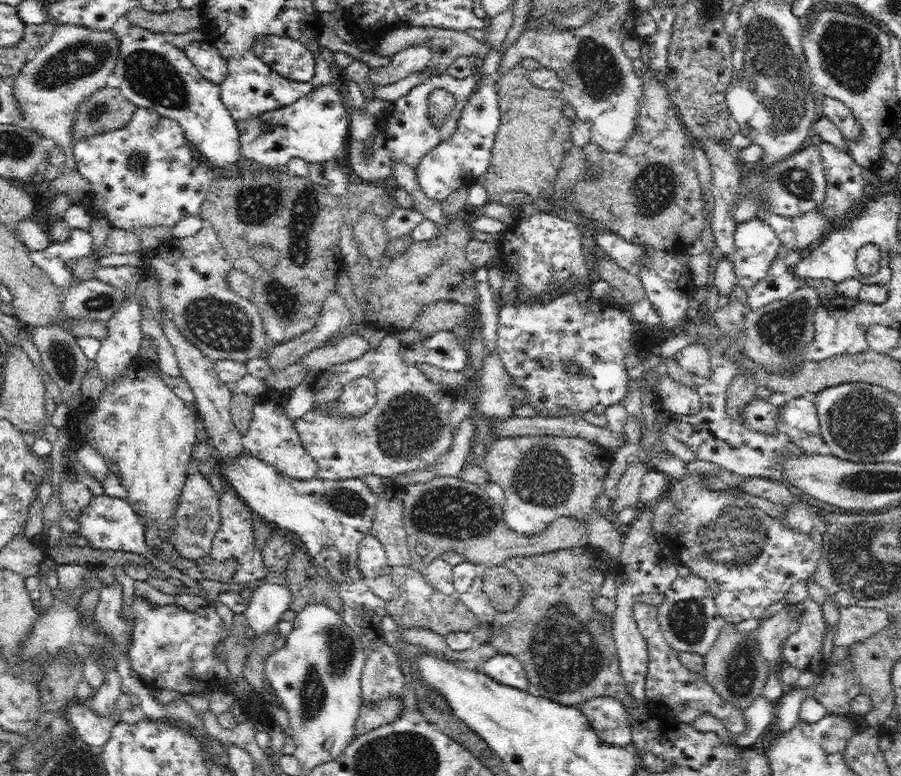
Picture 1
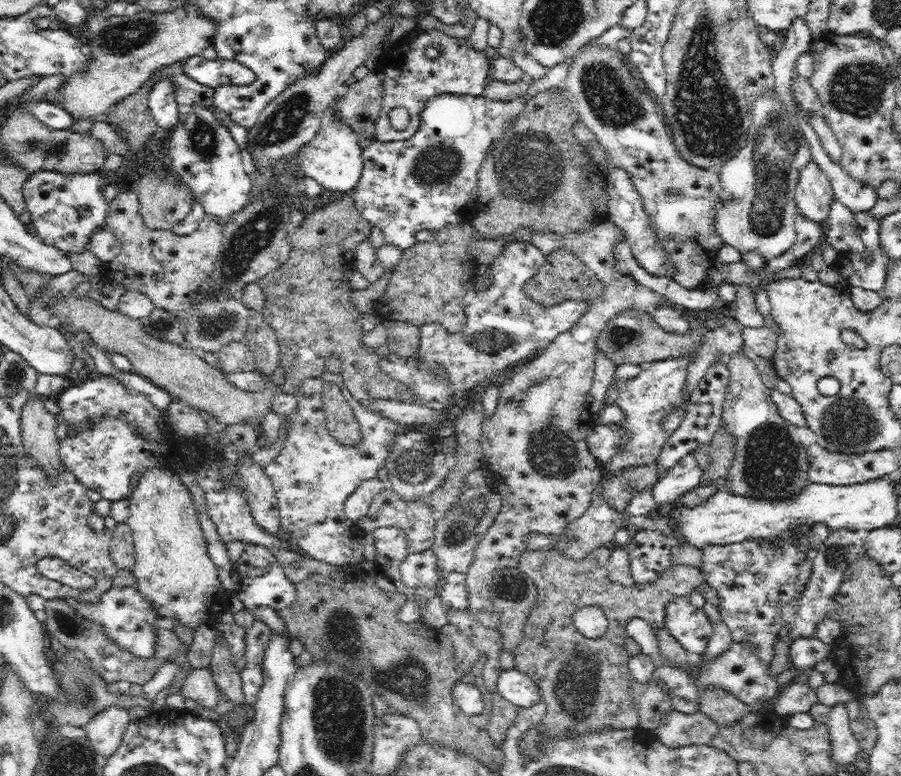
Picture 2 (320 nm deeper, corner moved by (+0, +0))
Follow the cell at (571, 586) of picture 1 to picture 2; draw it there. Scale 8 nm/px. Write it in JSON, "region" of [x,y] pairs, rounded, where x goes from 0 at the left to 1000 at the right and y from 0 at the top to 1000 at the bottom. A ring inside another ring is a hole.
{"region":[[[666,704],[657,709],[650,719],[635,722],[622,714],[616,706],[608,709],[587,709],[578,714],[575,731],[584,738],[596,755],[594,781],[586,790],[580,816],[582,825],[569,839],[570,858],[577,866],[585,869],[597,883],[600,902],[607,907],[607,916],[600,932],[580,946],[576,963],[584,977],[599,974],[599,956],[602,951],[633,951],[645,948],[650,943],[675,939],[700,939],[709,937],[709,923],[705,914],[705,905],[700,896],[697,863],[697,851],[700,845],[693,835],[693,823],[696,820],[694,807],[699,796],[710,795],[721,804],[725,811],[738,807],[738,784],[749,768],[766,767],[781,750],[777,732],[762,727],[745,727],[726,750],[719,753],[690,755],[676,745],[674,727],[678,715],[678,704]],[[664,780],[674,793],[675,809],[668,821],[651,822],[637,808],[635,791],[643,784]]]}

